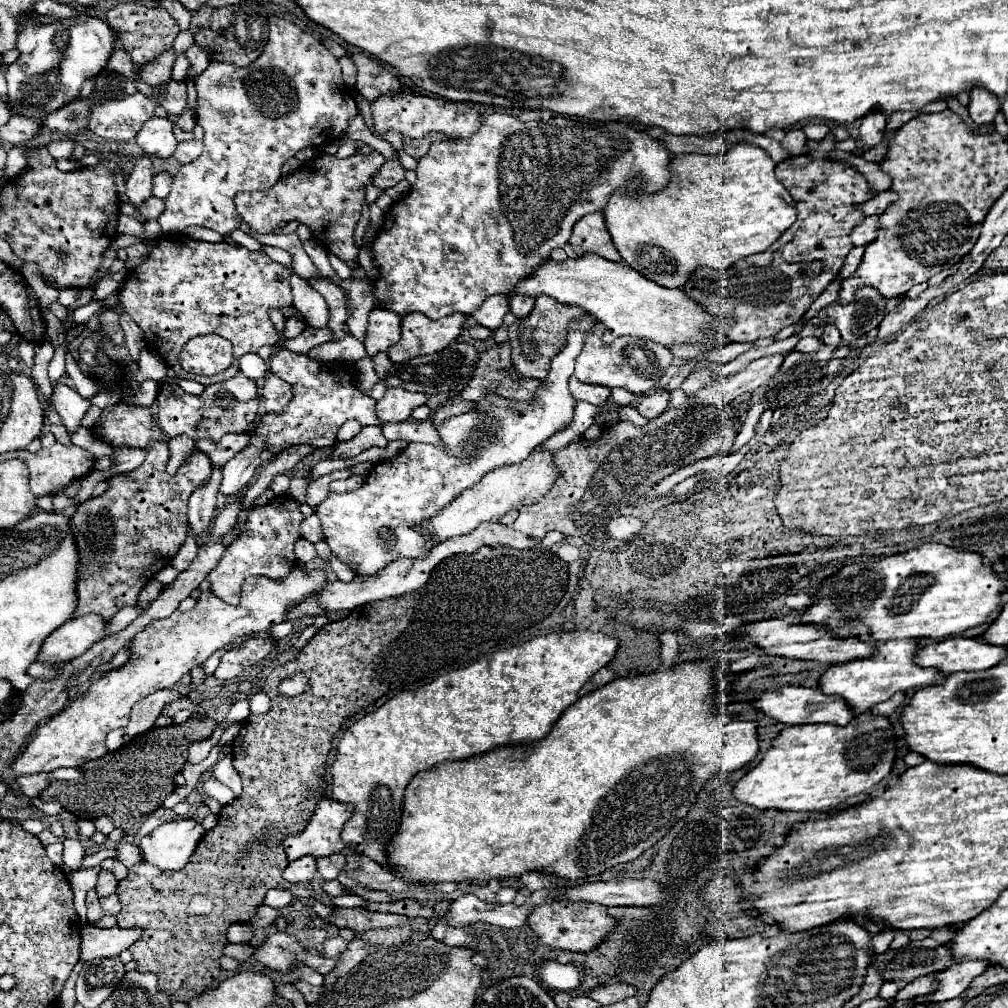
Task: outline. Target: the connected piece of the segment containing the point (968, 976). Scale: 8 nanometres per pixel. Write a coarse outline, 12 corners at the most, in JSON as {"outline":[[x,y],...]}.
{"outline":[[967,960],[933,974],[937,990],[915,998],[931,1004],[957,998],[987,964]]}

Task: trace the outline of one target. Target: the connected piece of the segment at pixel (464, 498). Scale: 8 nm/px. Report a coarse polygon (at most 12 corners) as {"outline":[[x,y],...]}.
{"outline":[[553,452],[485,474],[419,532],[435,542],[537,504],[561,476]]}

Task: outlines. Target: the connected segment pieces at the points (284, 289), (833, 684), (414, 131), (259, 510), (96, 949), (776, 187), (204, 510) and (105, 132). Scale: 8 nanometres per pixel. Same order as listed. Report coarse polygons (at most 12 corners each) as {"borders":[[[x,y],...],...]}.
{"borders":[[[161,236],[119,290],[153,352],[227,336],[275,346],[291,268],[265,252]],[[917,640],[875,644],[869,658],[829,666],[823,694],[853,716],[937,682],[913,664]],[[383,96],[371,104],[377,130],[411,138],[465,138],[481,116],[461,102]],[[291,496],[249,512],[245,532],[209,572],[227,604],[243,580],[287,578],[303,514]],[[81,928],[81,960],[119,956],[143,928]],[[675,156],[661,194],[609,200],[633,270],[683,288],[797,220],[771,156]],[[221,470],[189,498],[187,522],[195,540],[211,526]],[[135,92],[95,98],[89,130],[131,140],[159,106]]]}

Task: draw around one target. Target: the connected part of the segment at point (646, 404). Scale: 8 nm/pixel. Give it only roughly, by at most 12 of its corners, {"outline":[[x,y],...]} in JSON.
{"outline":[[669,392],[639,398],[637,412],[657,418],[669,404]]}

